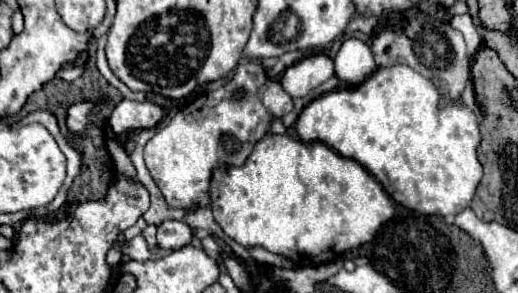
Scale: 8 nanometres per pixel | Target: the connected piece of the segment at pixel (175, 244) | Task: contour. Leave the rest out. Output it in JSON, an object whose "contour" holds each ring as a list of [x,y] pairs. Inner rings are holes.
{"contour":[[[162,222],[158,226],[158,246],[164,250],[180,250],[186,244],[192,242],[194,238],[194,228],[188,226],[186,222]]]}

